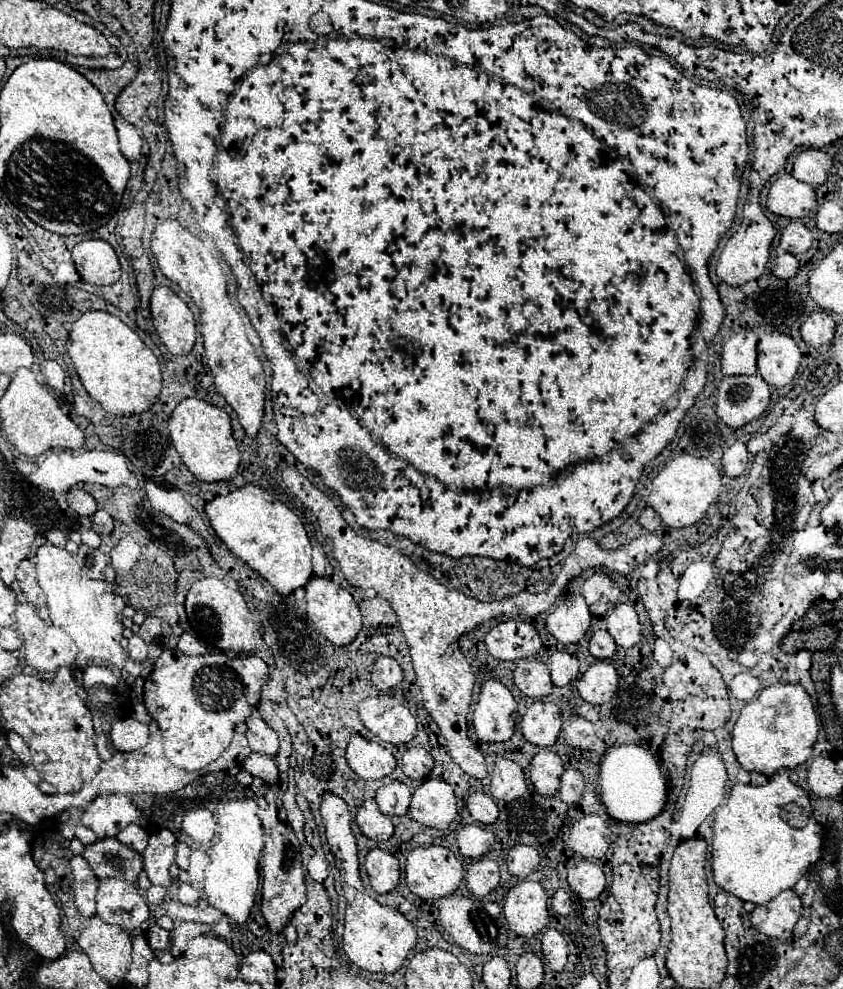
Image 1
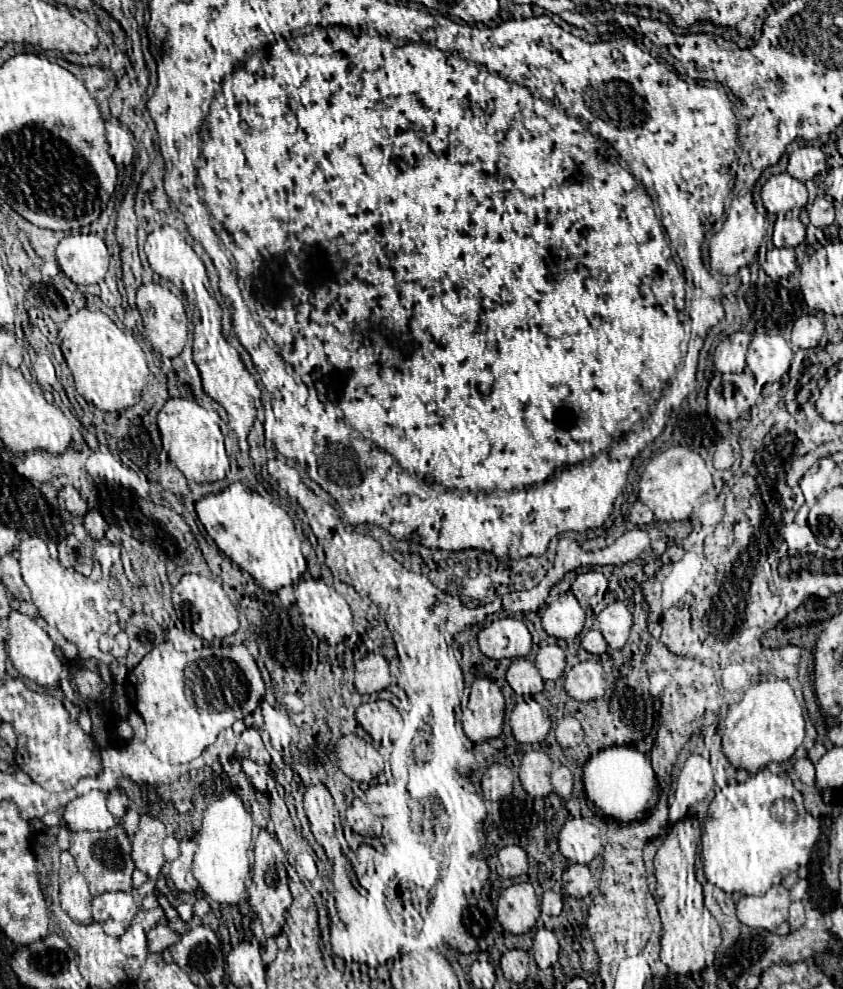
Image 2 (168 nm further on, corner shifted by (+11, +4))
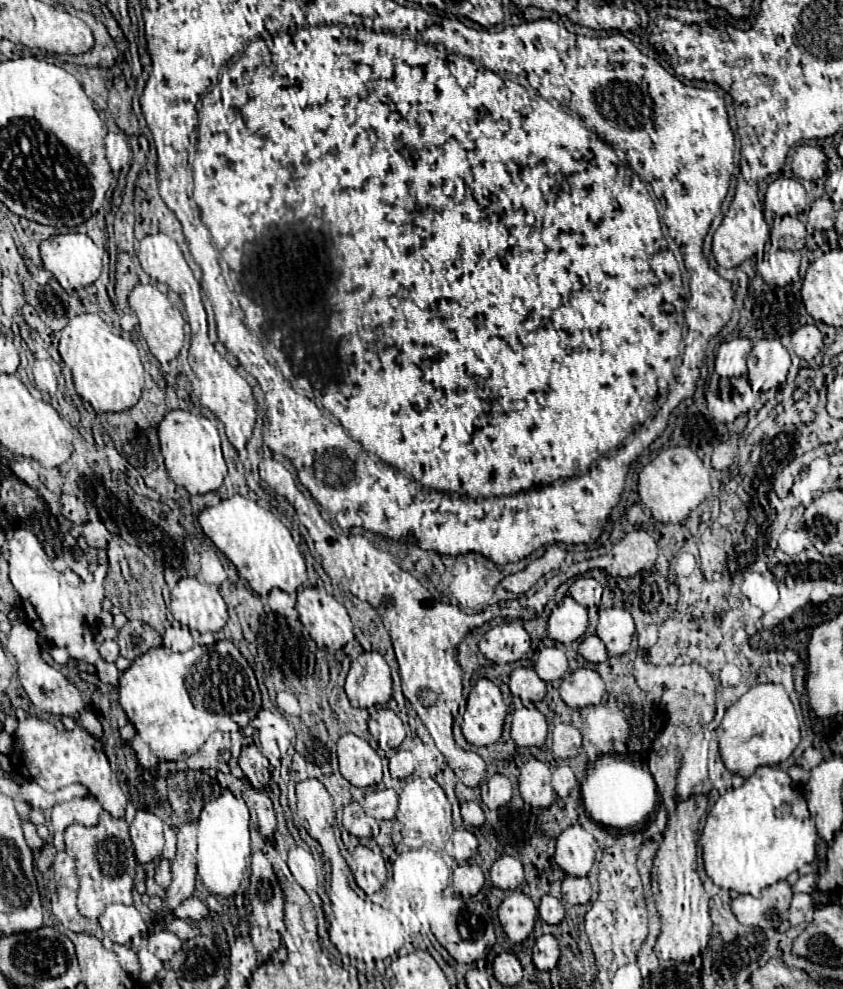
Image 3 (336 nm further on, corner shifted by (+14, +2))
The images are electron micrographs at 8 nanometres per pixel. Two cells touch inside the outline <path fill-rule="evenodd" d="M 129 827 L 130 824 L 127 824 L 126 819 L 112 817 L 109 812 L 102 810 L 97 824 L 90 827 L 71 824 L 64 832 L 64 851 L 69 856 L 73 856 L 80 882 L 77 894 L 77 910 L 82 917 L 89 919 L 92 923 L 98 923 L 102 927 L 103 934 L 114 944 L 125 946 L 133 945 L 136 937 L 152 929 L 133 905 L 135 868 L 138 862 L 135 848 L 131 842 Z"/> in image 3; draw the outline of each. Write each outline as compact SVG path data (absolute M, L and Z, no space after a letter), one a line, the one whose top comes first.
M102 810L98 823L87 827L71 824L64 832L64 851L73 856L80 887L77 894L77 910L82 917L98 923L105 908L111 904L133 904L135 868L138 864L131 842L130 824L124 818L112 817Z
M133 904L109 905L99 917L98 925L114 944L125 946L133 945L136 937L152 929Z

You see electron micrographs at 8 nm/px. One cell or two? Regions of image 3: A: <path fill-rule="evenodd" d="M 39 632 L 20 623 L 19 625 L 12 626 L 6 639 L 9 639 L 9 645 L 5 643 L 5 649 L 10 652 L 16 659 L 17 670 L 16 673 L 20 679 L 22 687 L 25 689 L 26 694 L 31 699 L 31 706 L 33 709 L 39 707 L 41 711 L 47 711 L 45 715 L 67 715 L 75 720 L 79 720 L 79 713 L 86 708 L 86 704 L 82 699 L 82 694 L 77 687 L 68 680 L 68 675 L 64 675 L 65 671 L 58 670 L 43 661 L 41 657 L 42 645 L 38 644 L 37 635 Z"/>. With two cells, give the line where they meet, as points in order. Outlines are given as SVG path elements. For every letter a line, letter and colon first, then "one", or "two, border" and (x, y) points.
A: one

